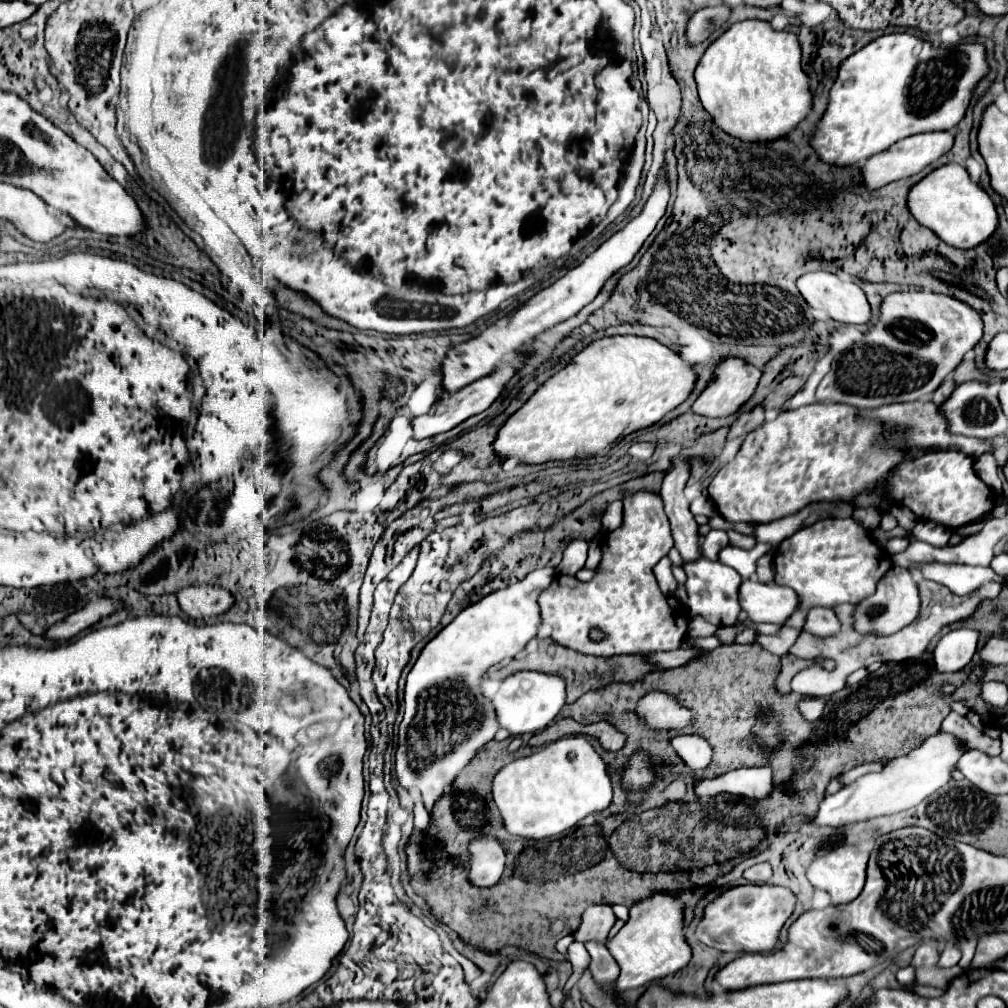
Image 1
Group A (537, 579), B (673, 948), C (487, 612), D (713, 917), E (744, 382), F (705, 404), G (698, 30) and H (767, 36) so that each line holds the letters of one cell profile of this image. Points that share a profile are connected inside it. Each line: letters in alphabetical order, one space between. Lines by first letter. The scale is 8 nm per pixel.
A C
B
D
E F
G
H

